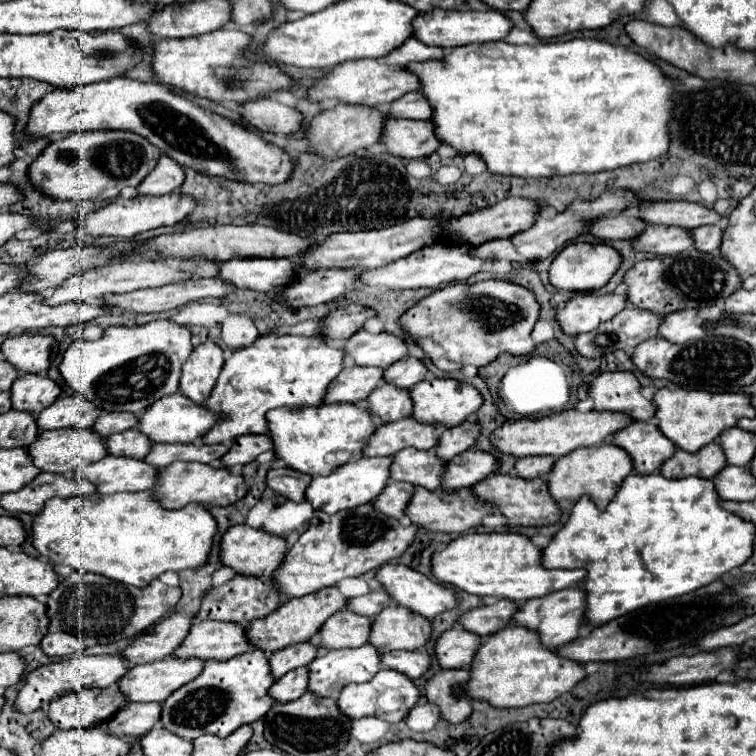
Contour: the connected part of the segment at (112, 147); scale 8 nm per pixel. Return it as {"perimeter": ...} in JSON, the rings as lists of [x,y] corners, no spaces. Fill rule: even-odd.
{"perimeter":[[[87,130],[51,142],[31,164],[29,176],[35,186],[57,200],[113,200],[123,188],[139,186],[155,168],[159,156],[161,150],[135,132]]]}

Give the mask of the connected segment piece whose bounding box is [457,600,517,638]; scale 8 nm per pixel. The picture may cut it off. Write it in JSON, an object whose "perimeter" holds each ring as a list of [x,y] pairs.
{"perimeter":[[[499,600],[497,604],[491,606],[479,606],[473,610],[467,610],[465,614],[461,614],[457,618],[457,622],[477,634],[477,636],[489,636],[491,632],[497,632],[499,628],[503,628],[507,624],[507,620],[511,620],[511,614],[515,612],[517,604],[511,600]]]}

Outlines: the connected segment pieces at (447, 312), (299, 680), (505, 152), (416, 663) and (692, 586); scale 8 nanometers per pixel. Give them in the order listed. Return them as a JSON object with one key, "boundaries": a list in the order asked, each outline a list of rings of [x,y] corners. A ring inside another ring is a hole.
{"boundaries":[[[[487,280],[475,284],[455,282],[435,290],[405,310],[397,324],[417,340],[417,344],[439,370],[453,372],[467,364],[477,368],[487,366],[503,352],[527,356],[535,348],[531,330],[537,318],[539,304],[531,290],[513,282]]],[[[295,668],[291,672],[287,672],[285,676],[281,676],[279,680],[275,680],[275,684],[271,686],[269,694],[275,702],[291,702],[299,696],[303,696],[307,690],[307,668]]],[[[575,38],[575,40],[569,40],[569,42],[539,42],[539,44],[533,44],[533,46],[517,46],[517,44],[509,44],[509,42],[487,42],[487,44],[467,44],[463,48],[453,48],[451,52],[447,52],[445,60],[439,62],[439,60],[429,60],[429,62],[421,62],[421,64],[411,64],[411,72],[415,72],[419,78],[421,78],[421,90],[423,94],[427,94],[427,100],[433,108],[433,124],[435,124],[435,132],[437,136],[441,138],[441,142],[445,144],[451,144],[455,146],[457,152],[461,154],[479,154],[485,162],[487,162],[487,168],[495,174],[513,174],[513,176],[533,176],[533,178],[541,178],[541,176],[555,176],[555,174],[579,174],[579,172],[603,172],[603,170],[615,170],[615,168],[621,168],[621,166],[631,166],[631,164],[639,164],[639,162],[649,162],[649,160],[655,160],[659,156],[665,156],[667,150],[669,150],[669,138],[671,138],[671,130],[669,130],[669,124],[673,120],[673,112],[675,112],[675,102],[673,102],[673,94],[675,94],[675,80],[671,80],[667,74],[663,74],[663,70],[649,58],[643,58],[641,54],[625,48],[625,46],[615,46],[611,42],[605,42],[605,40],[581,40],[581,38]]],[[[395,650],[395,652],[385,652],[381,656],[381,664],[385,668],[397,670],[405,674],[407,678],[419,678],[427,672],[431,664],[431,656],[427,652],[407,652],[407,650]]],[[[657,472],[647,476],[627,476],[605,512],[593,508],[589,498],[577,500],[565,526],[551,538],[547,548],[543,548],[541,564],[545,568],[585,568],[587,576],[583,578],[583,590],[587,594],[587,604],[583,618],[589,626],[607,624],[649,604],[707,586],[717,576],[741,566],[751,556],[755,524],[743,522],[743,518],[721,510],[719,502],[721,498],[717,496],[713,482],[697,476],[679,480],[663,478]]]]}

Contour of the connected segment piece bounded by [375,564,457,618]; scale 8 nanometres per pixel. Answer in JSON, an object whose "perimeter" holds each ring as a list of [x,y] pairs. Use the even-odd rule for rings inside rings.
{"perimeter":[[[385,564],[377,570],[375,578],[399,606],[405,606],[423,618],[435,618],[457,606],[457,596],[451,588],[437,584],[403,564]]]}

